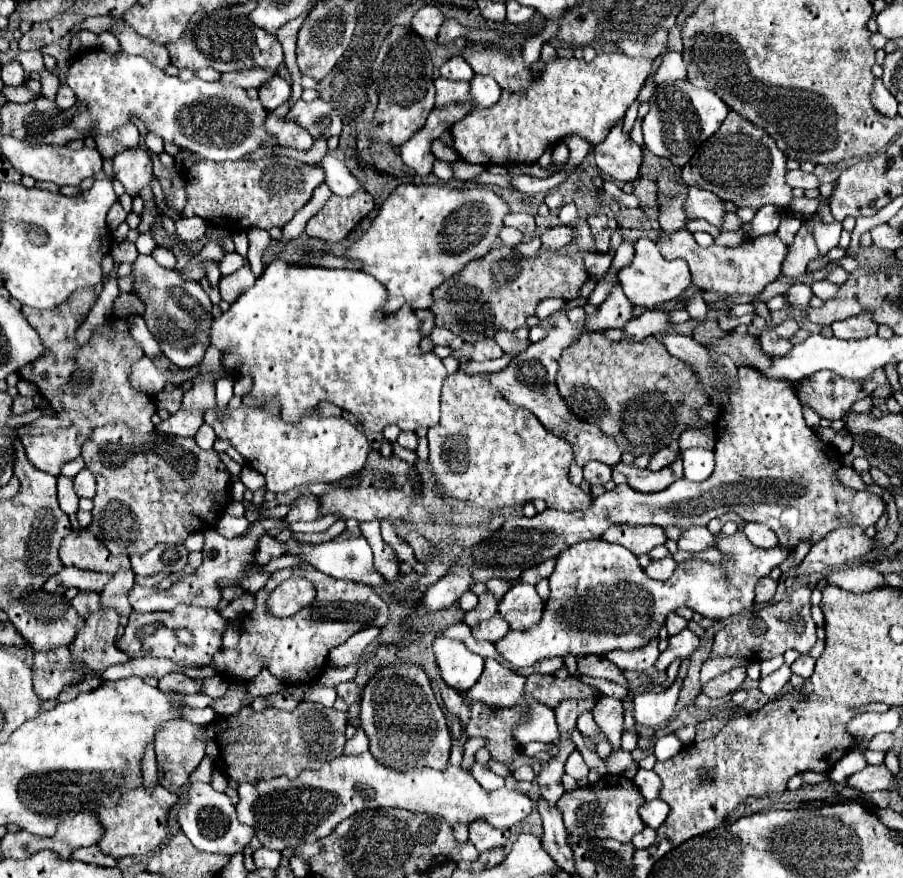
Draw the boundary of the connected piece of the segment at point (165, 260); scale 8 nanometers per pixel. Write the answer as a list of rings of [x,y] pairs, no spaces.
[[[156,248],[154,252],[152,252],[152,258],[160,264],[160,266],[164,266],[167,269],[174,269],[176,265],[176,257],[172,250],[168,250],[168,248]]]

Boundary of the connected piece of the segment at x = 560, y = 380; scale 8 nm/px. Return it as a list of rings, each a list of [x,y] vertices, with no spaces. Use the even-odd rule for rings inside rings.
[[[582,334],[576,344],[562,352],[558,366],[560,368],[556,384],[570,410],[578,418],[598,424],[604,434],[614,436],[616,444],[624,452],[632,452],[636,456],[652,452],[654,448],[668,446],[698,414],[698,408],[708,402],[708,394],[704,392],[704,388],[700,388],[698,376],[694,376],[692,366],[684,364],[678,358],[672,358],[654,336],[648,336],[642,342],[616,344],[608,342],[602,334]]]

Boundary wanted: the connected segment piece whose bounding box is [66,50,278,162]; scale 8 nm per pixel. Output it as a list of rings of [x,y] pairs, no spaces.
[[[104,50],[76,56],[70,64],[66,84],[74,90],[78,102],[86,104],[84,112],[74,114],[72,124],[78,130],[92,132],[92,136],[112,132],[126,124],[130,114],[136,114],[164,142],[174,142],[214,162],[240,160],[258,148],[278,148],[272,136],[264,132],[266,108],[260,100],[248,98],[246,90],[236,88],[236,84],[222,80],[204,82],[200,78],[180,82],[176,76],[166,76],[160,68],[148,64],[142,56],[110,54]]]

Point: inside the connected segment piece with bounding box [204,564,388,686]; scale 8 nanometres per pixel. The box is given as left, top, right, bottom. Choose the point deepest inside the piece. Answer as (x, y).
(294, 649)

